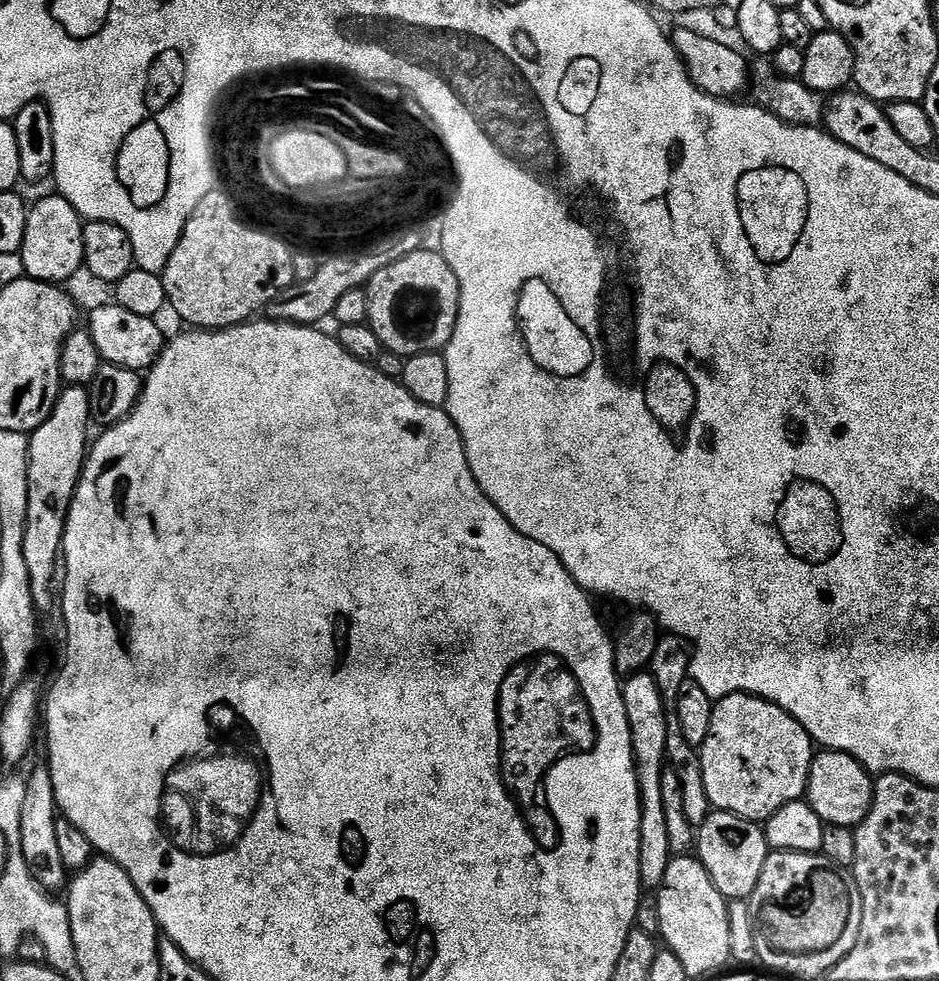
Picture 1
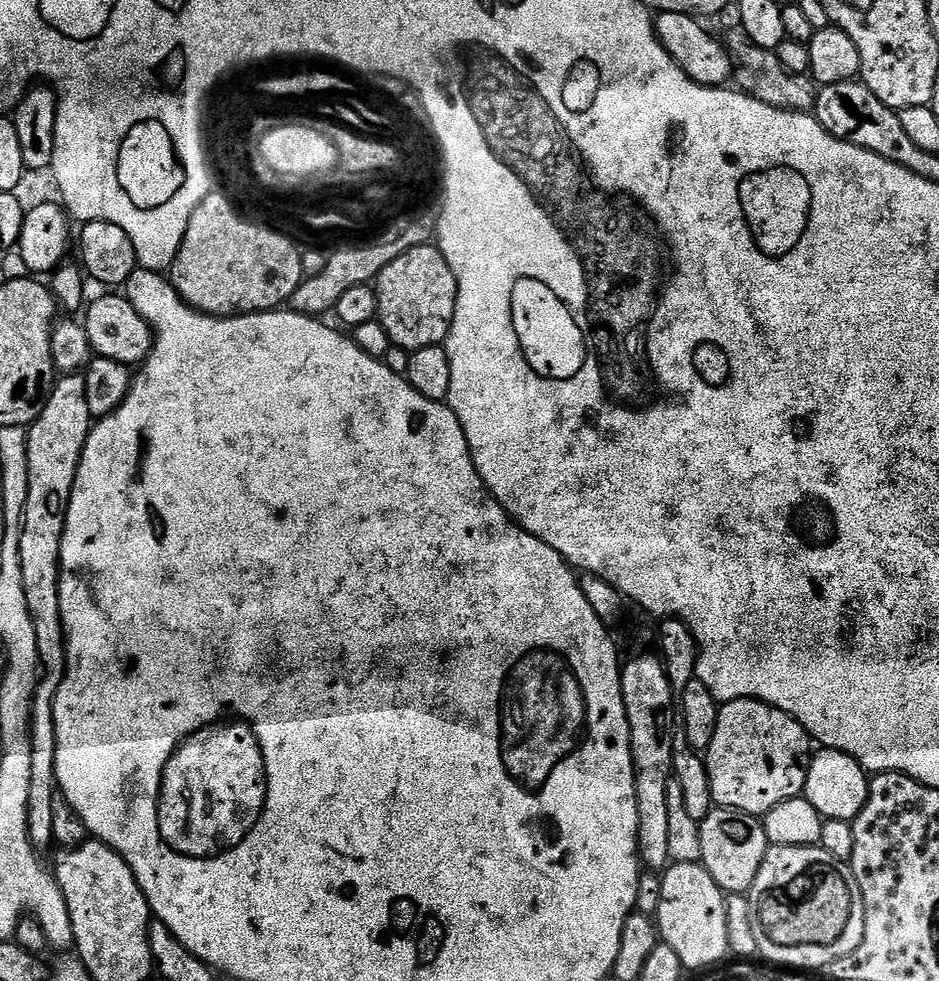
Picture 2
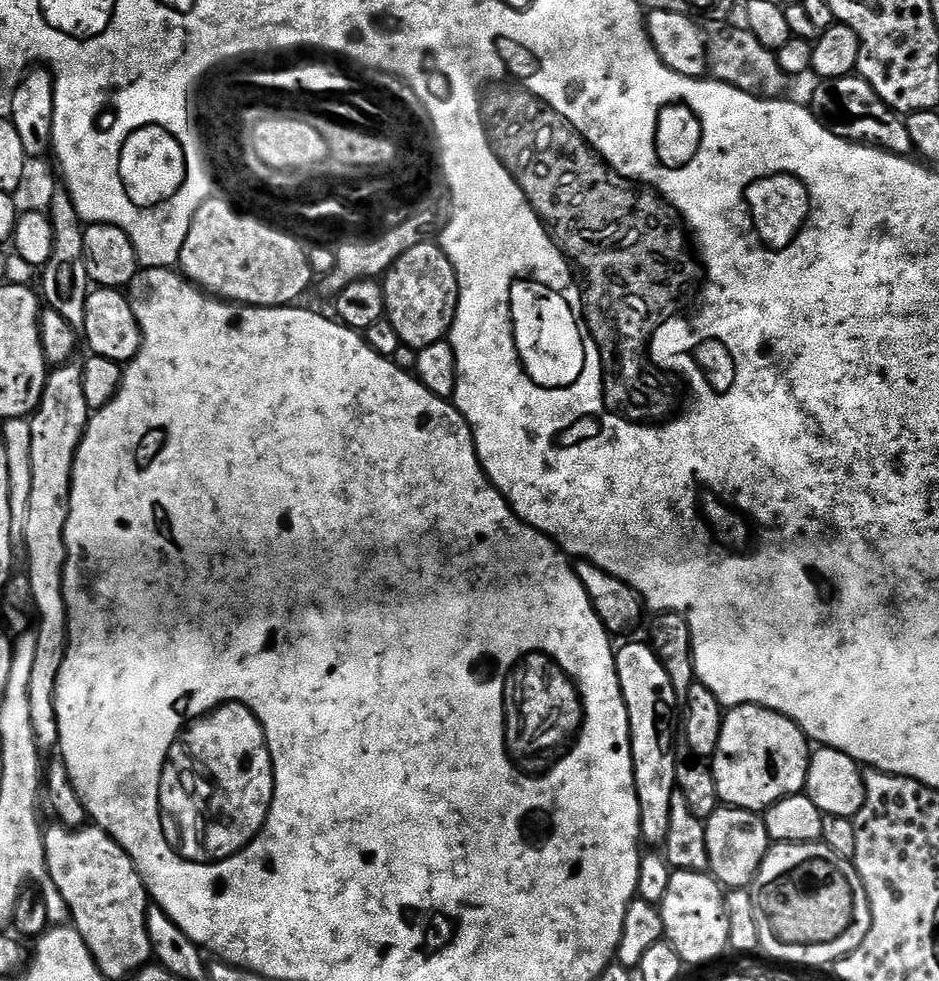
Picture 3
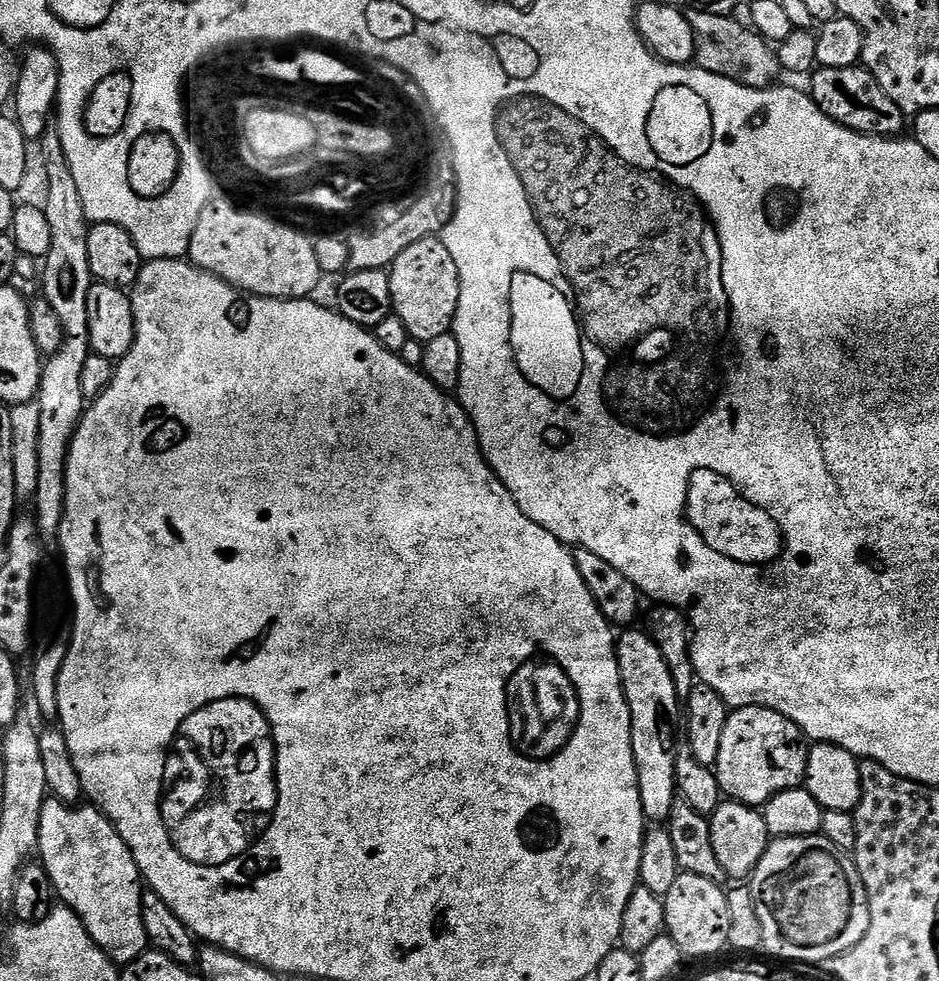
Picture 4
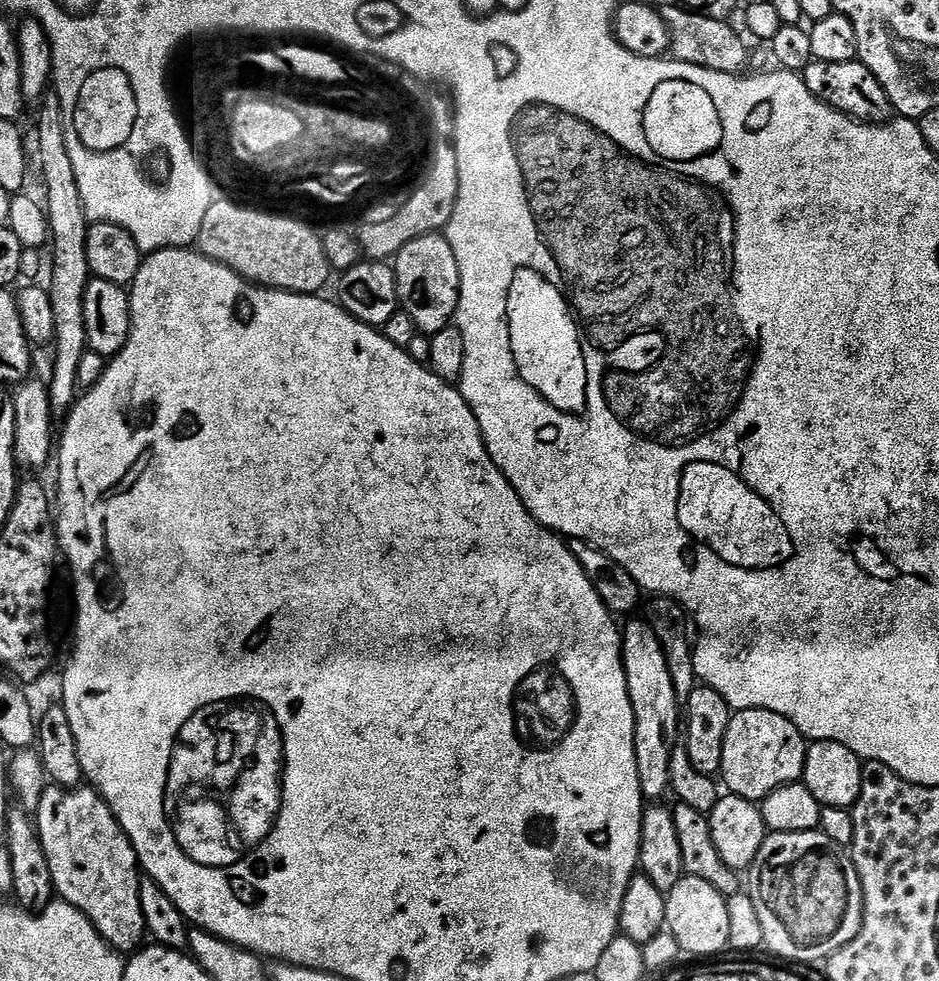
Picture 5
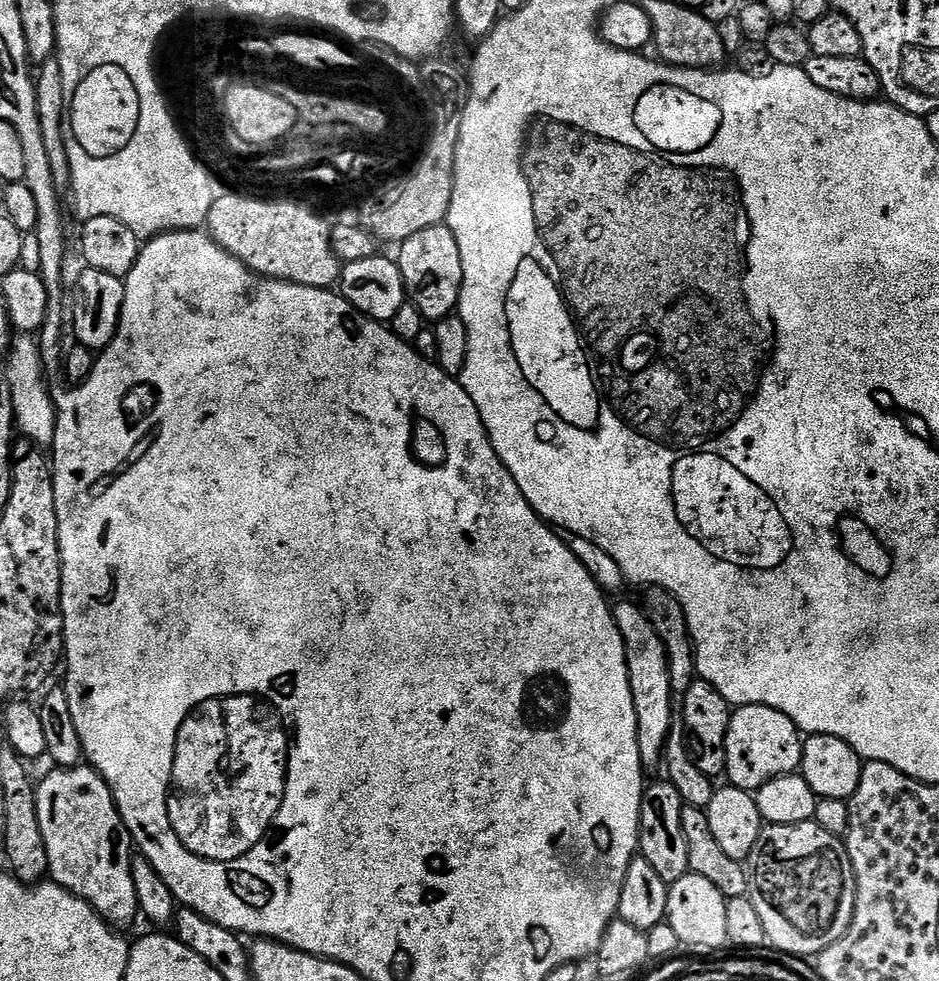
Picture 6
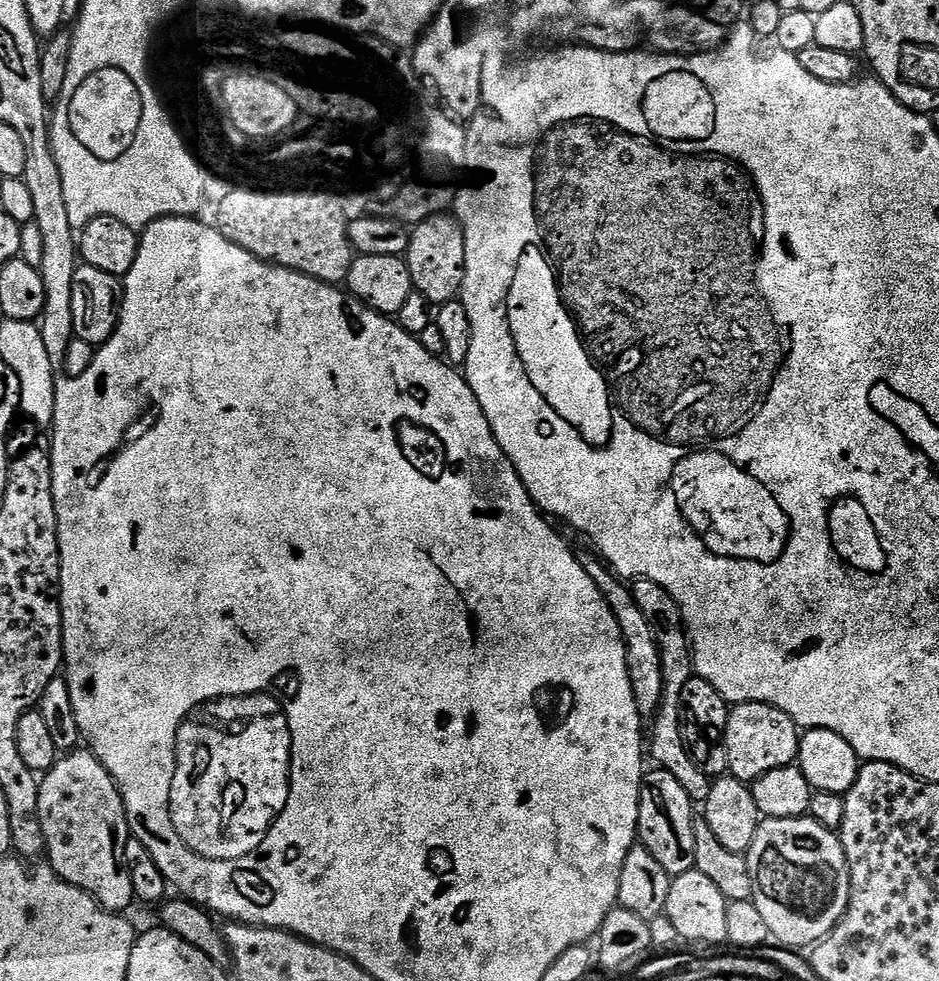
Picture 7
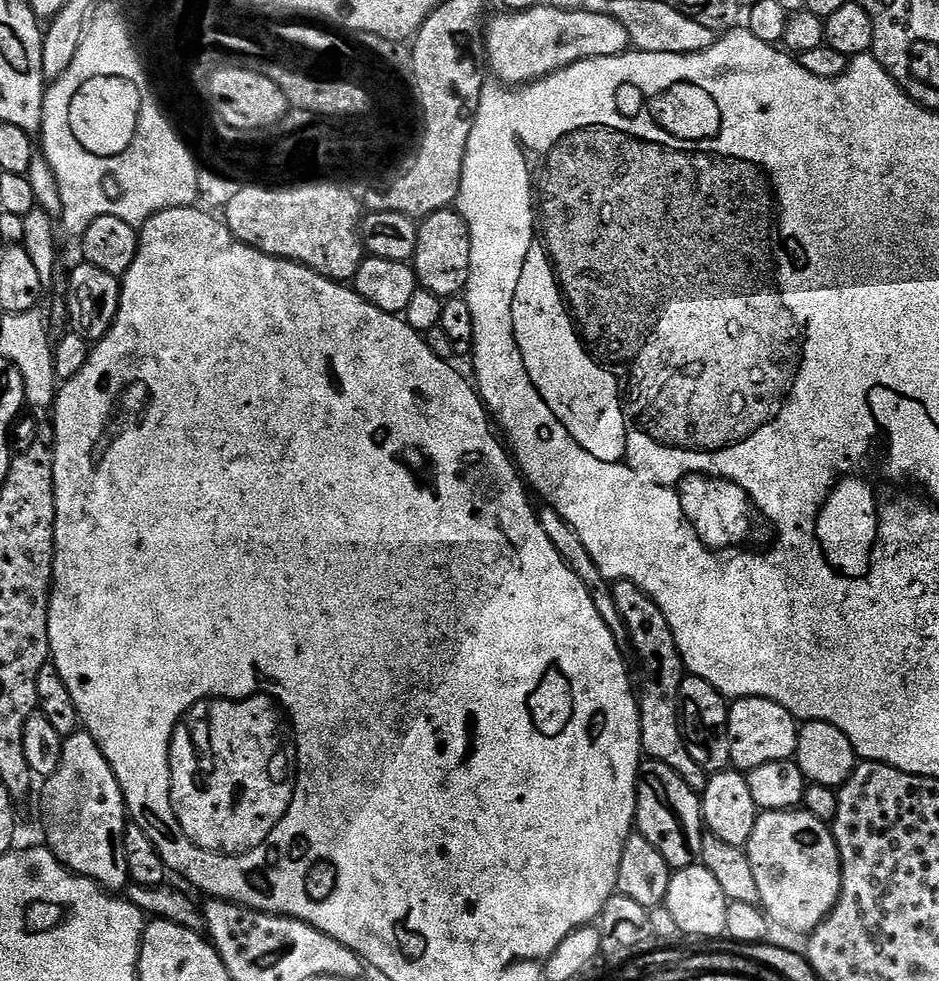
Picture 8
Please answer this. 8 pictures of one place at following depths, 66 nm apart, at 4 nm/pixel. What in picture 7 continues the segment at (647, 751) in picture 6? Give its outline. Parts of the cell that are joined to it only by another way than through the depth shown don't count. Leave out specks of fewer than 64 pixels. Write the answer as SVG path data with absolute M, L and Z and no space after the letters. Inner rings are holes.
M581 555L579 557L580 564L586 570L586 574L590 574L590 578L596 583L601 595L604 596L605 603L608 604L609 611L612 612L613 618L616 620L617 627L620 628L620 639L626 646L626 662L628 663L630 682L641 717L655 717L664 698L664 668L660 665L660 645L657 633L655 631L652 633L652 628L648 625L651 624L649 617L645 616L644 612L637 607L629 585L617 579L595 555L592 556Z

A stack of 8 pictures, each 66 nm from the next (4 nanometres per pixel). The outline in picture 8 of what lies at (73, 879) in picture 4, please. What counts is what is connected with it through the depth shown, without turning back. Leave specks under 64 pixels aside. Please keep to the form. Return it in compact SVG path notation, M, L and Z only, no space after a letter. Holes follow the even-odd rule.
M78 730L73 736L63 737L62 758L54 775L47 777L44 784L44 832L48 835L46 847L66 865L70 871L90 878L101 888L120 894L129 887L128 867L124 853L124 831L128 828L130 817L124 807L124 795L110 770L110 762L98 750L98 742L89 732Z

